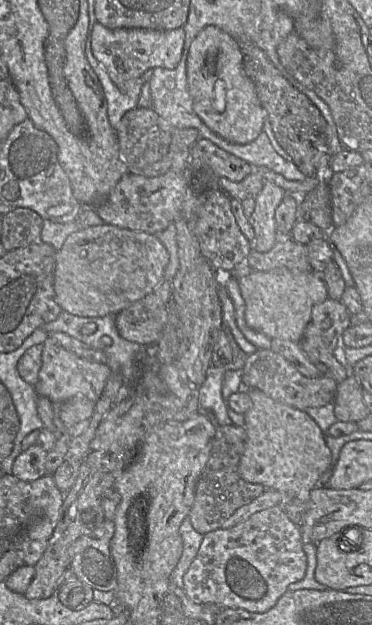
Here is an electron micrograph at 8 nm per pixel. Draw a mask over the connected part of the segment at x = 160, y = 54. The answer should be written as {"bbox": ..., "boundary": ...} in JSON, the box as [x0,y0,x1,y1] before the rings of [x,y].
{"bbox":[92,23,185,92],"boundary":[[[95,23],[92,30],[92,52],[97,62],[107,72],[111,81],[121,92],[127,92],[134,79],[147,70],[175,69],[182,57],[185,32],[182,28],[171,31],[149,29],[108,29]]]}

